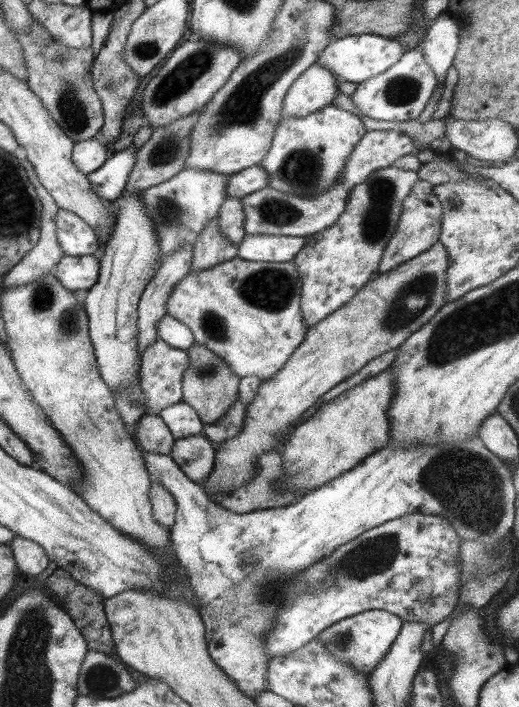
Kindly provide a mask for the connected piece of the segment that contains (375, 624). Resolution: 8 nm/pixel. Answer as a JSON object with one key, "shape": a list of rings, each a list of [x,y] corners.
{"shape":[[[365,610],[325,628],[315,640],[319,640],[319,644],[329,651],[331,656],[335,656],[337,662],[347,664],[355,672],[369,676],[377,666],[377,662],[385,656],[389,645],[393,644],[397,638],[401,626],[401,620],[389,612]]]}

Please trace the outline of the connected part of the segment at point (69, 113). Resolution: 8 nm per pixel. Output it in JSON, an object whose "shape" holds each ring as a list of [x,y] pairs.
{"shape":[[[32,18],[28,32],[14,32],[24,50],[26,83],[29,90],[41,101],[57,127],[73,143],[90,140],[102,128],[102,104],[94,91],[86,70],[93,62],[88,48],[67,48],[52,39],[50,34]]]}

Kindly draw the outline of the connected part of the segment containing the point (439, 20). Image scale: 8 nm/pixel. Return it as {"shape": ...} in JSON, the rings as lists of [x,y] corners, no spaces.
{"shape":[[[445,11],[431,20],[425,30],[425,37],[419,46],[423,49],[423,58],[435,73],[436,86],[443,82],[447,68],[451,66],[458,49],[459,26]]]}

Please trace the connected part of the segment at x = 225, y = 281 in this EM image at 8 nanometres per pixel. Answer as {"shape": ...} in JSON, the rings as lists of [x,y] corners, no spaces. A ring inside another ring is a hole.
{"shape":[[[231,258],[213,268],[201,269],[200,271],[189,271],[185,273],[185,276],[181,277],[175,283],[173,288],[170,288],[167,300],[165,300],[165,312],[171,318],[178,320],[181,324],[184,324],[190,331],[193,340],[197,344],[204,344],[210,351],[216,352],[217,356],[220,356],[232,369],[239,378],[244,376],[257,376],[260,382],[266,381],[274,372],[277,372],[278,368],[288,359],[288,356],[297,348],[297,345],[303,340],[306,330],[309,326],[306,326],[307,322],[300,313],[300,280],[298,274],[296,274],[295,266],[292,262],[253,262],[247,260],[241,260],[239,258]]]}

